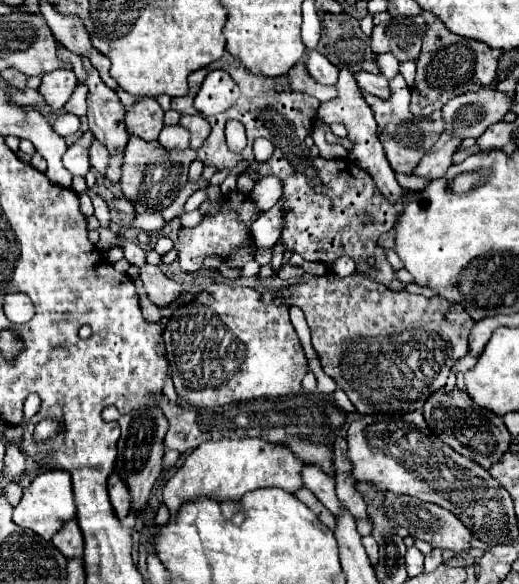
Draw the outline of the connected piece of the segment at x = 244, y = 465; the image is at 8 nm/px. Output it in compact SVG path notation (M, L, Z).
M219 440L205 442L195 448L185 464L167 480L163 488L163 504L169 508L171 518L177 510L199 496L207 496L217 502L239 502L247 492L257 488L281 488L285 492L297 492L301 482L301 462L285 450L281 444L271 444L265 440Z

